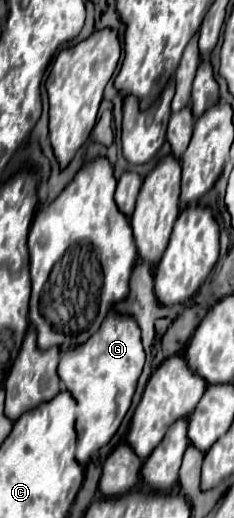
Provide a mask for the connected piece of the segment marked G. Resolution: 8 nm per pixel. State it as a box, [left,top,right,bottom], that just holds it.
[59,312,145,464]

